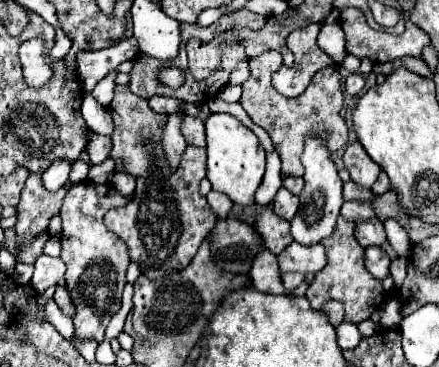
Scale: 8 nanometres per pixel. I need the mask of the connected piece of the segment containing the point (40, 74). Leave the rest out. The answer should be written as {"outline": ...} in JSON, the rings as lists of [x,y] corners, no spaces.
{"outline":[[[34,37],[20,45],[20,61],[24,67],[24,79],[32,87],[46,85],[52,77],[52,69],[44,59],[44,39]]]}

